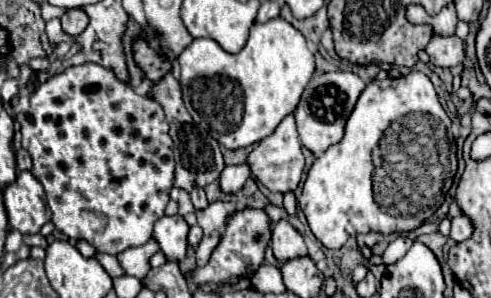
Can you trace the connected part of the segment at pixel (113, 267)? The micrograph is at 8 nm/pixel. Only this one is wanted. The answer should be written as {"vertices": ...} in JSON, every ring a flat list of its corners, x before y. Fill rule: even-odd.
{"vertices":[[96,254,96,258,98,258,98,262,104,266,104,270,106,270,112,278,124,276,124,268,120,266,120,262,118,262,114,256,110,256,110,254]]}

